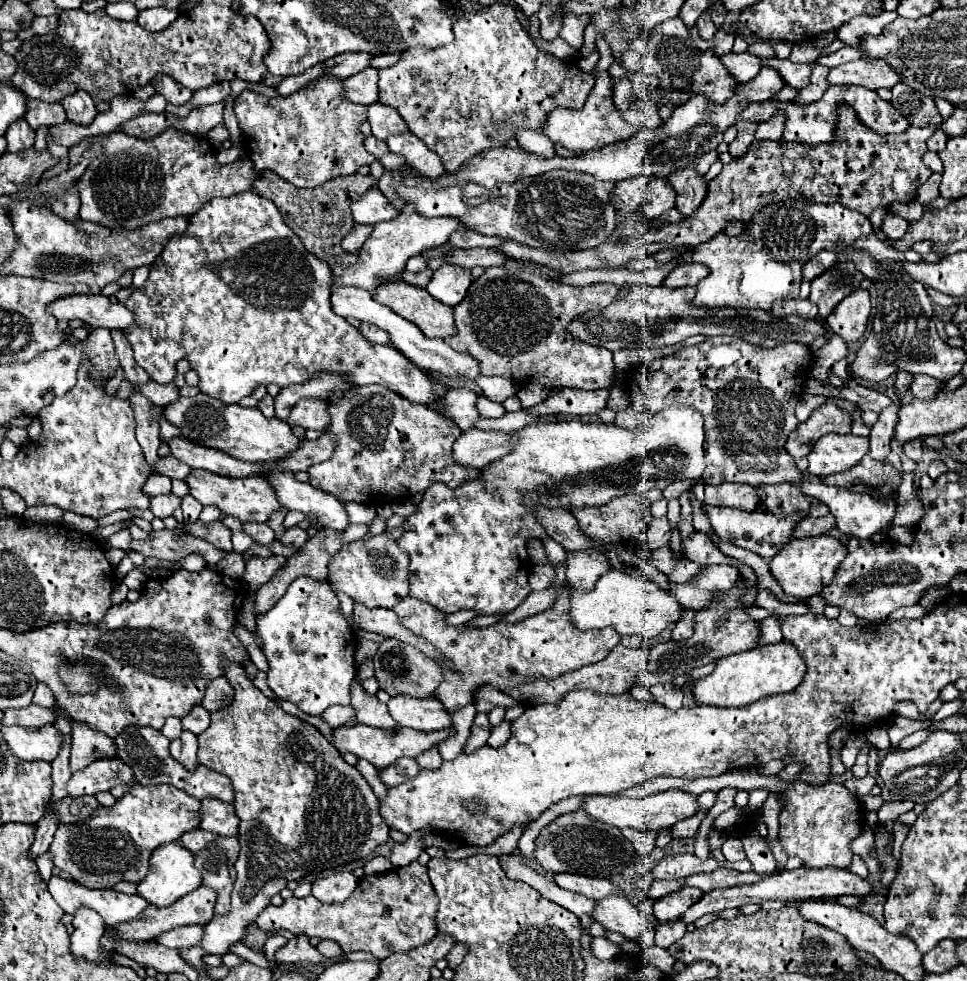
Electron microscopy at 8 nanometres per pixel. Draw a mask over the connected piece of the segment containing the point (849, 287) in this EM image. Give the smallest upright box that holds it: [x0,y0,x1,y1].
[808,260,864,318]

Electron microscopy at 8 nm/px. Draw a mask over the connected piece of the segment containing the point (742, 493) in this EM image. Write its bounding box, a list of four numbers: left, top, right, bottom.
[704,484,758,512]

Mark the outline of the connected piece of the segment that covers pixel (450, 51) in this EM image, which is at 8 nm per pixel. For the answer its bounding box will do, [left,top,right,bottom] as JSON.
[378,2,594,174]

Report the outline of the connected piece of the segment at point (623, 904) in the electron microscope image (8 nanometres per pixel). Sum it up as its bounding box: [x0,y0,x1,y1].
[592,896,646,940]

